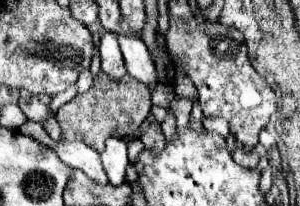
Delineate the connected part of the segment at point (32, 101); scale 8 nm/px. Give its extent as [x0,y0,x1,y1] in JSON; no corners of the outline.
[19,91,53,123]

